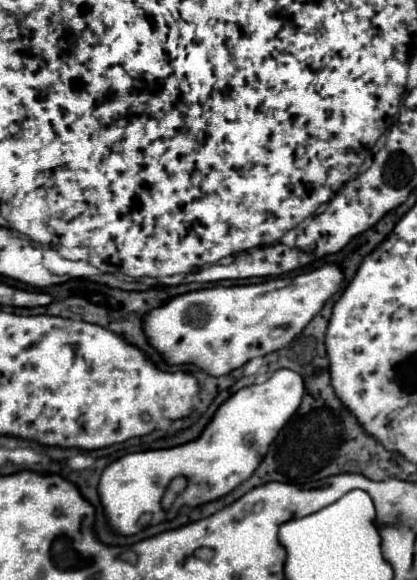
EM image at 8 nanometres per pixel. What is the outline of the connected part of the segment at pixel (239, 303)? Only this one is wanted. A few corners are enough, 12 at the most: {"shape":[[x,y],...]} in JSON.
{"shape":[[343,268],[171,298],[143,330],[211,376],[289,344]]}

